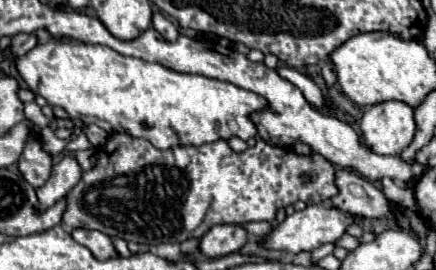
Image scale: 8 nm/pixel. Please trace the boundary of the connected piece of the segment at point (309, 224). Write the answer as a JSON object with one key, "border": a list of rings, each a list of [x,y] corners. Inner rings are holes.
{"border":[[[312,204],[312,206],[306,206],[306,208],[300,210],[300,212],[294,212],[292,216],[286,216],[286,220],[284,220],[282,224],[278,224],[278,226],[272,230],[270,236],[262,238],[262,242],[264,242],[266,248],[272,248],[272,250],[286,250],[286,252],[292,252],[292,254],[302,252],[302,250],[312,252],[312,250],[316,250],[316,248],[322,246],[322,244],[340,240],[340,238],[346,234],[348,226],[350,226],[352,222],[360,222],[360,220],[362,220],[362,218],[358,218],[358,216],[354,216],[354,214],[348,214],[348,212],[344,214],[344,212],[342,212],[340,208],[336,208],[334,204],[332,204],[332,206]]]}

